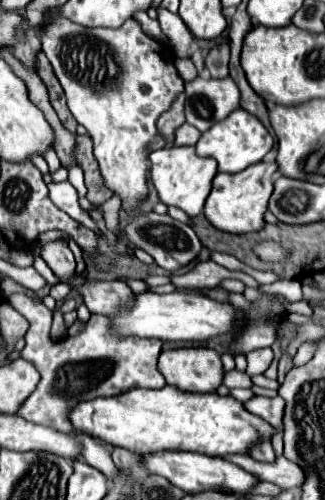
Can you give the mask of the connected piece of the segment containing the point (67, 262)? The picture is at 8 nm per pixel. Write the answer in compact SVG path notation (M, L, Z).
M53 240L53 242L41 244L41 258L63 282L75 274L75 258L65 240Z

